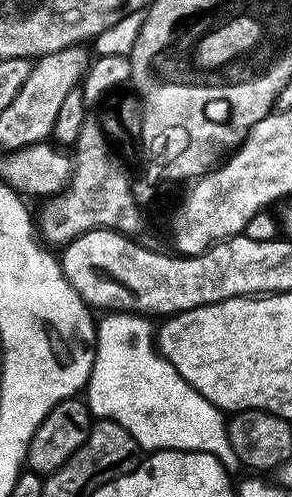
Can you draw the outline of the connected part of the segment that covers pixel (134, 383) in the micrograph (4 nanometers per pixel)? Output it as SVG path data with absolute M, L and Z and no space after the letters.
M114 310L103 316L106 317L96 324L94 365L90 371L90 383L84 389L84 399L91 413L124 426L124 430L136 438L139 449L175 448L177 452L203 452L212 454L212 458L221 462L227 473L239 471L240 465L226 429L227 417L222 409L208 402L208 398L201 396L191 384L184 382L184 378L180 378L180 374L164 359L156 347L155 325L150 325L151 321L145 315L123 310Z

